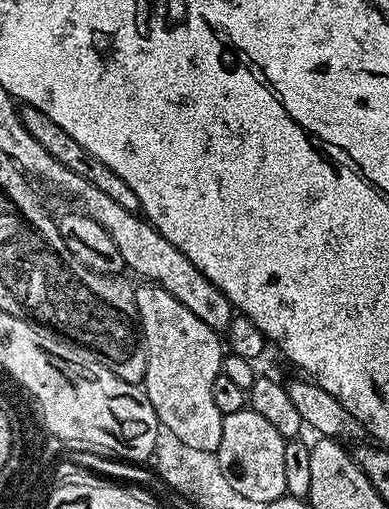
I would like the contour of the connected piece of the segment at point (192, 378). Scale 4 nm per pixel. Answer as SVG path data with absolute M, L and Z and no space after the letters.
M141 283L134 288L133 294L147 347L143 388L151 407L155 407L160 428L172 431L190 447L216 453L224 421L219 407L215 407L215 398L211 396L211 387L223 371L223 341L218 330L187 311L187 307L163 291L163 287Z

